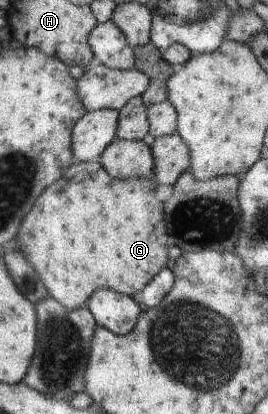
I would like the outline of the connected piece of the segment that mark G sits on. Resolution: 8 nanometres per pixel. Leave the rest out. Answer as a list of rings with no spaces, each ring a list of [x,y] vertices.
[[[77,161],[72,164],[72,171],[60,179],[60,183],[54,183],[48,191],[44,191],[44,195],[40,195],[40,203],[36,203],[36,207],[28,213],[28,219],[24,219],[24,227],[20,227],[16,243],[18,249],[28,255],[32,267],[40,271],[40,279],[44,279],[44,285],[52,291],[52,297],[60,299],[64,307],[69,310],[83,308],[88,297],[100,287],[136,295],[164,269],[168,261],[166,229],[168,245],[172,245],[172,227],[168,227],[168,203],[162,209],[154,182],[154,178],[112,179],[99,161]]]

